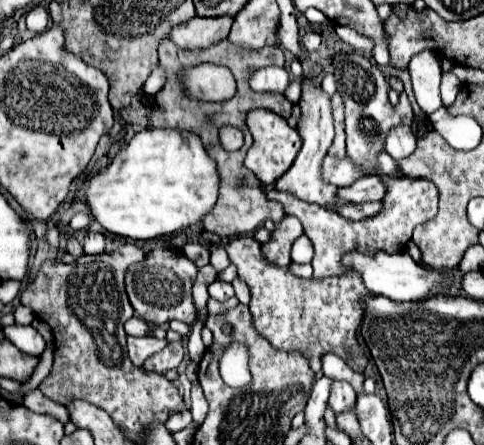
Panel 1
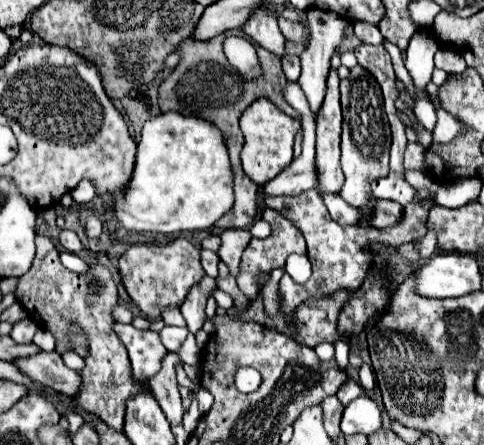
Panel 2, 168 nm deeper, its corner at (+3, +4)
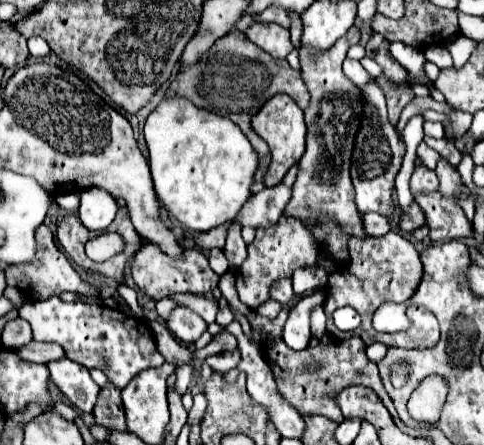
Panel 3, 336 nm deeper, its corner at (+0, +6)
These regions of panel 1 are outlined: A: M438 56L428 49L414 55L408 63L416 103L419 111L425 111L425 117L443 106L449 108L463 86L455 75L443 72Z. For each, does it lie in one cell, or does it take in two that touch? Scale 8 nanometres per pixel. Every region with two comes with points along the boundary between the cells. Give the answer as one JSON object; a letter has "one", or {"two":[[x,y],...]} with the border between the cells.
{"A":{"two":[[443,72],[440,78],[439,93],[444,105]]}}

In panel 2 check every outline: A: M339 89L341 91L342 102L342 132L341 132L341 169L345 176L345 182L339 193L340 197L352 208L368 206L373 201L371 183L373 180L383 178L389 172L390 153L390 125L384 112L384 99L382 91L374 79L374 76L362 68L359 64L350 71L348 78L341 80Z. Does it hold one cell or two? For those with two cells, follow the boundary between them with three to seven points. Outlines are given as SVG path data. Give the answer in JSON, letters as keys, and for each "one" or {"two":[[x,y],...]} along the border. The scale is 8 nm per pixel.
{"A":"one"}

